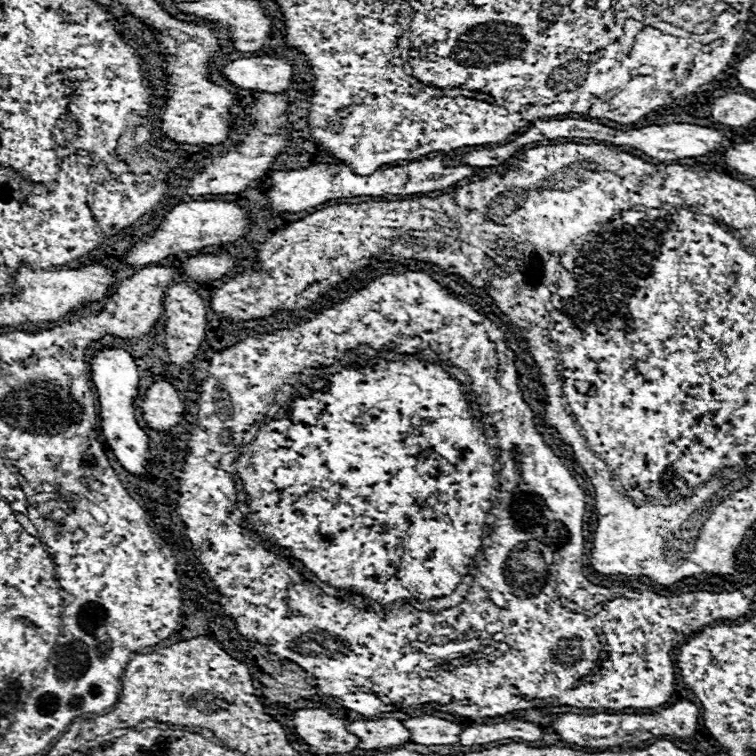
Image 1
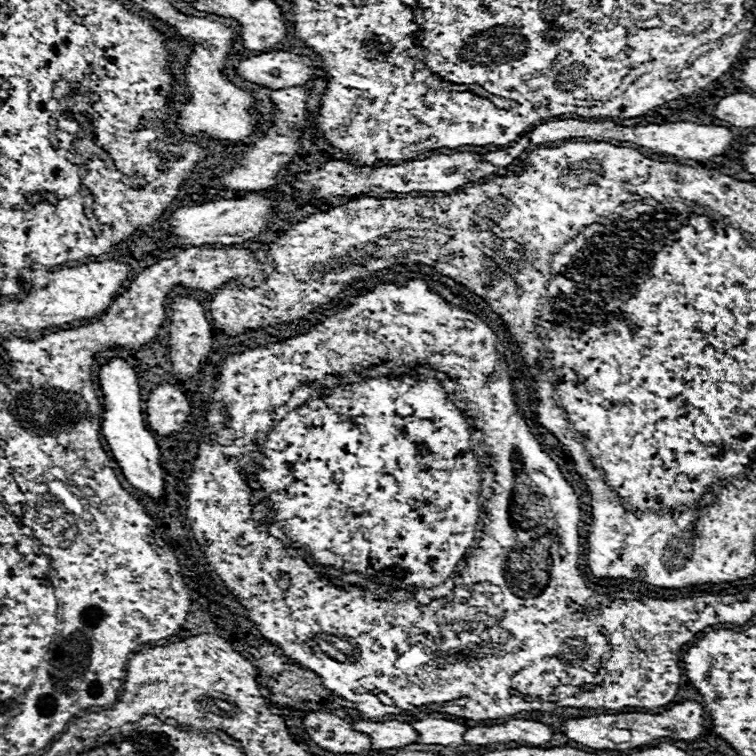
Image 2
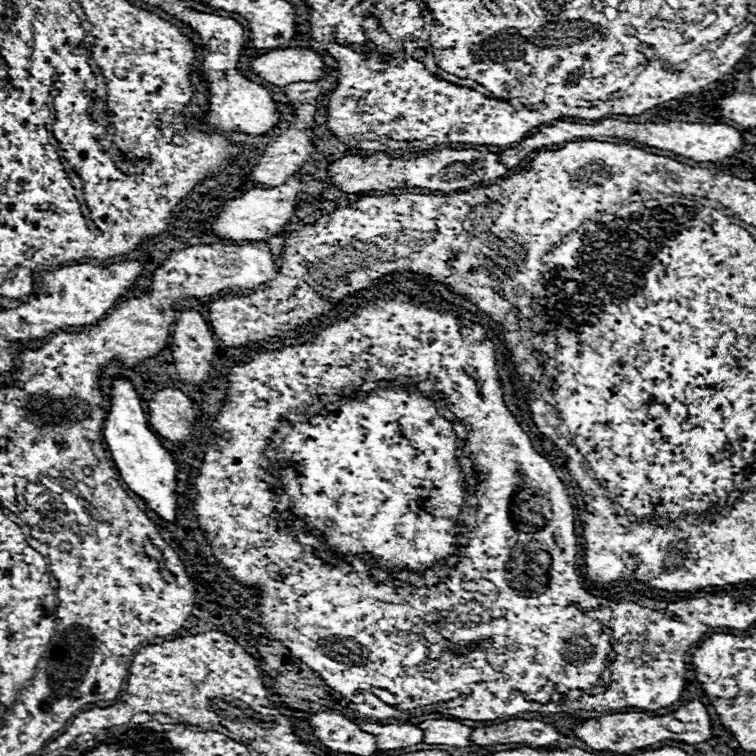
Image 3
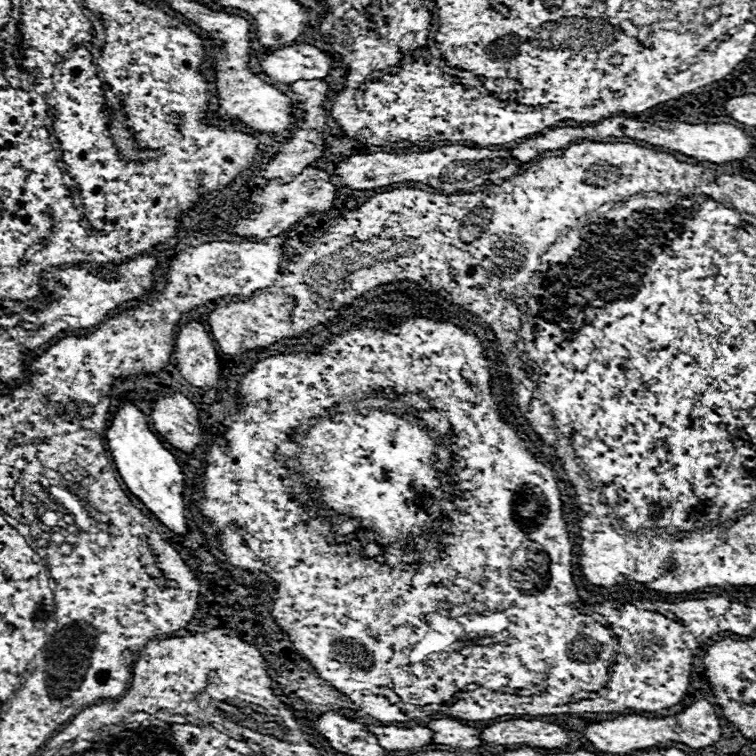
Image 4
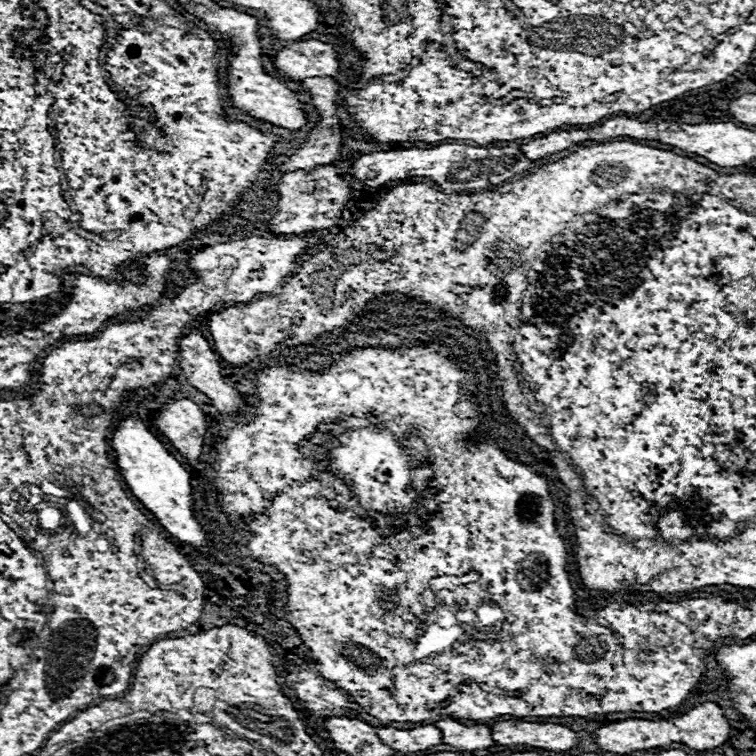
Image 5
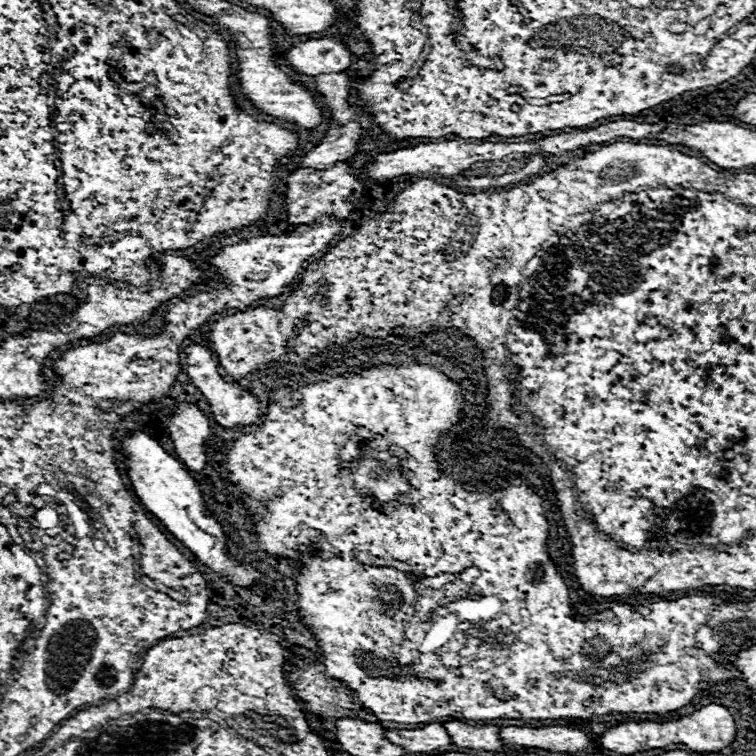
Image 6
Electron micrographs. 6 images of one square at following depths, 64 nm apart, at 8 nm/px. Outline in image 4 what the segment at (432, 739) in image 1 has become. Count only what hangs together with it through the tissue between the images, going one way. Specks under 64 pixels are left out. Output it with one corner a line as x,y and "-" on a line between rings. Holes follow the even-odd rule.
442,718
442,720
430,720
426,724
434,732
434,744
448,744
452,748
470,750
476,746
482,746
482,728
464,726
454,718

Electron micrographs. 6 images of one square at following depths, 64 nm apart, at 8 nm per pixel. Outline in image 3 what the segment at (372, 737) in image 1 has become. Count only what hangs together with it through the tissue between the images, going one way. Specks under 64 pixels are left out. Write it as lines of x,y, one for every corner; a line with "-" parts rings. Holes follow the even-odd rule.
360,724
360,728
376,736
380,750
402,750
424,742
424,730
410,724

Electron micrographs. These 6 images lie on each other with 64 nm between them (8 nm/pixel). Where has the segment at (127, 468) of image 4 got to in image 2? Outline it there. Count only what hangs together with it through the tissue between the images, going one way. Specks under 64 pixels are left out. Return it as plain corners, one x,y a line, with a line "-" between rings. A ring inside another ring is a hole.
112,358
100,368
98,380
104,392
102,436
108,442
114,460
118,462
118,466
122,468
122,474
134,488
148,494
154,502
162,502
166,470
160,464
162,452
158,448
158,442
144,424
144,414
140,408
142,400
140,400
140,390
138,390
134,368
124,358

